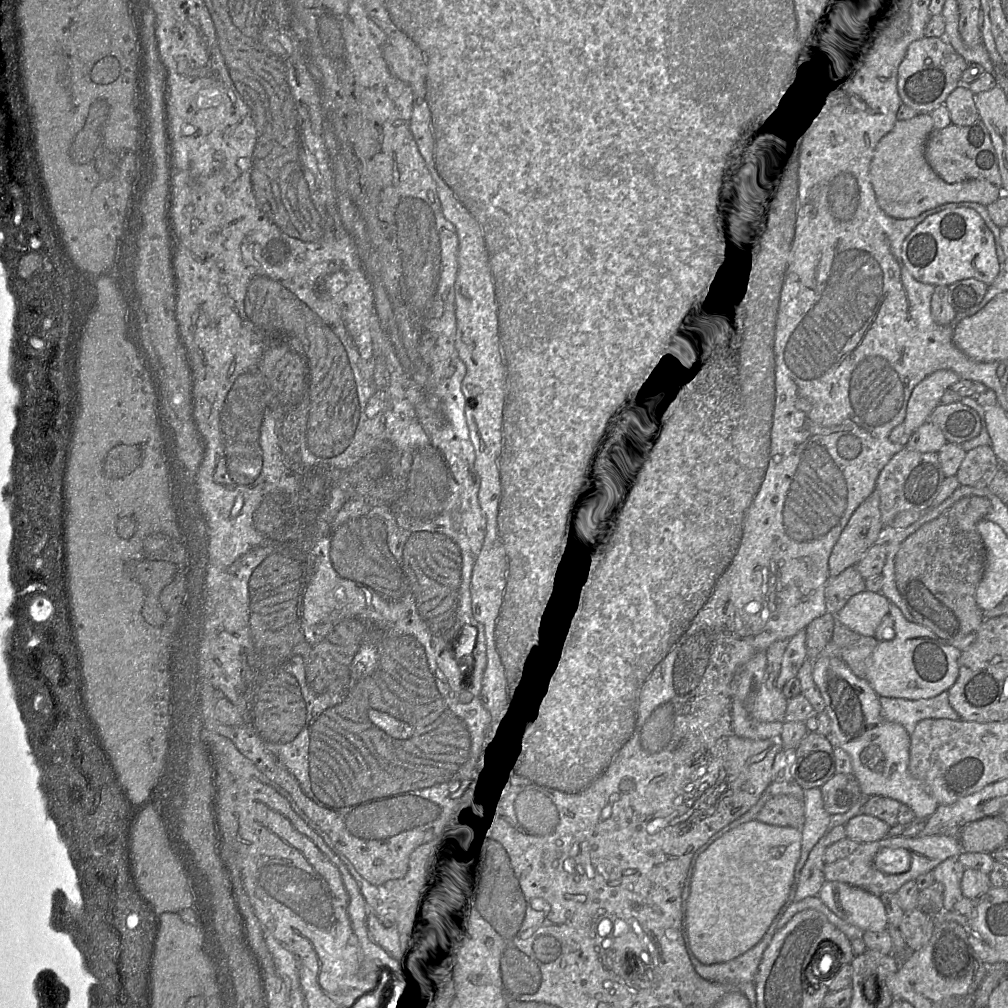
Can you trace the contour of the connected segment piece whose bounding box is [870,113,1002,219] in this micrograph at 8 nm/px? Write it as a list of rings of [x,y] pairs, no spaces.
[[[918,113],[909,120],[898,120],[876,148],[870,166],[871,182],[879,206],[893,218],[914,218],[948,203],[974,202],[987,207],[1002,195],[1002,189],[984,179],[950,184],[940,178],[925,157],[926,142],[933,129],[931,114]]]

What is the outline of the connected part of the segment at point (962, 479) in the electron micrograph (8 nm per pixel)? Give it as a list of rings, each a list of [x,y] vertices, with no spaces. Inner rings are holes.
[[[983,445],[966,452],[956,477],[961,485],[988,488],[998,468],[999,460],[991,446]]]

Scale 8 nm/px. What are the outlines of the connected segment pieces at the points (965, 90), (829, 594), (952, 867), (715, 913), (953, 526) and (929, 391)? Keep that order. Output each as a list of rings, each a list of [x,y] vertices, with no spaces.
[[[959,85],[954,89],[946,99],[945,106],[949,110],[952,124],[968,126],[979,120],[975,95],[968,86]]]
[[[856,565],[849,566],[836,577],[830,578],[825,589],[827,612],[836,618],[853,595],[866,589],[865,585],[866,581]]]
[[[950,857],[937,865],[933,869],[934,882],[939,883],[943,889],[943,909],[952,910],[954,904],[962,897],[961,880],[964,874],[965,868],[960,863],[958,857]]]
[[[754,819],[729,830],[696,857],[688,884],[685,930],[691,950],[701,963],[734,959],[764,937],[788,899],[801,842],[801,829]]]
[[[968,496],[963,497],[953,504],[950,508],[944,511],[937,518],[925,523],[918,528],[914,533],[909,535],[900,545],[895,559],[894,559],[894,574],[896,587],[908,608],[911,615],[914,617],[914,622],[925,626],[934,632],[939,638],[943,640],[953,640],[961,638],[971,632],[976,632],[980,624],[983,622],[983,611],[979,608],[975,600],[977,587],[982,579],[985,566],[986,566],[986,548],[984,542],[977,530],[977,524],[980,520],[984,519],[991,507],[990,501],[985,497]]]
[[[938,370],[916,385],[908,401],[903,422],[911,434],[930,421],[932,413],[941,403],[944,392],[960,379],[961,377],[951,370]]]

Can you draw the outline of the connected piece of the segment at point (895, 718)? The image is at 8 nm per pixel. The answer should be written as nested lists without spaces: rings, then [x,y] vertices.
[[[944,691],[929,699],[879,697],[879,701],[883,717],[889,722],[902,725],[912,734],[918,723],[925,719],[961,719],[950,705],[948,695],[948,691]]]

